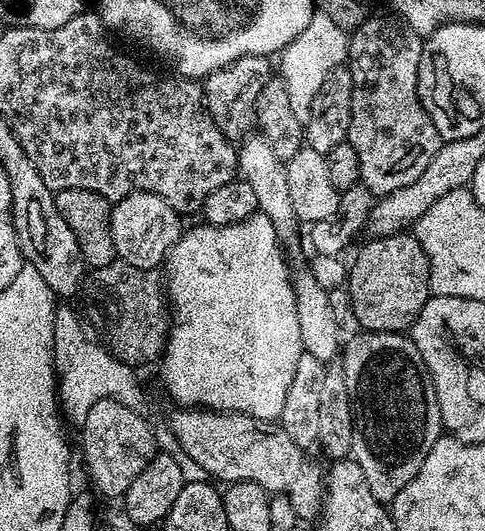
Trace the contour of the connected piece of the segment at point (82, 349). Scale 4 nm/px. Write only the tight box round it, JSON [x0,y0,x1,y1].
[53,307,152,428]

